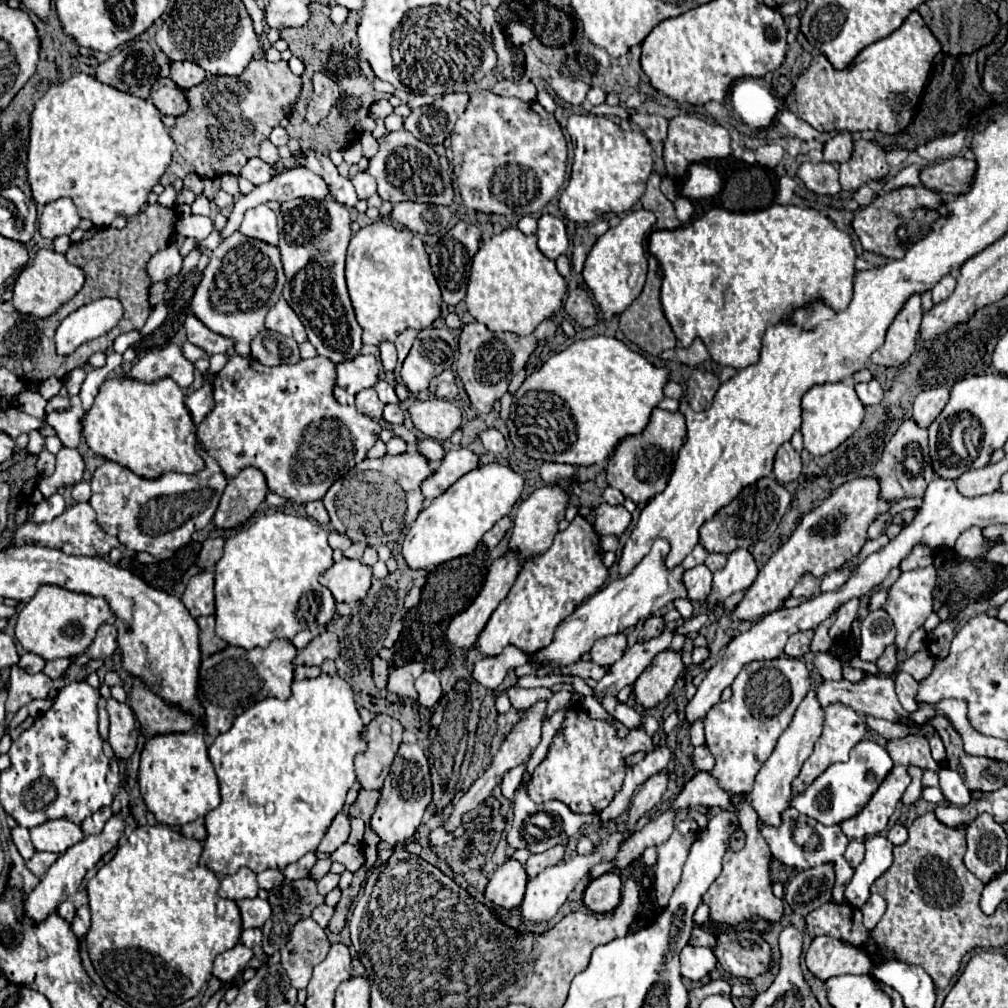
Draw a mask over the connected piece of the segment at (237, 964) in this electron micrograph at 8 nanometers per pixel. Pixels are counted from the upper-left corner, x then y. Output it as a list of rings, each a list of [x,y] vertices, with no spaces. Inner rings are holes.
[[[238,942],[234,948],[230,948],[230,950],[216,956],[214,972],[212,972],[214,978],[218,978],[222,982],[232,980],[236,976],[236,972],[248,964],[248,960],[252,956],[254,956],[254,952],[248,946],[244,946],[242,942]]]

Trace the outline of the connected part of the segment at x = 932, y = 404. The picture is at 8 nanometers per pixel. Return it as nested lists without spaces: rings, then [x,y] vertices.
[[[940,386],[940,388],[930,388],[918,394],[918,398],[914,400],[914,420],[918,426],[928,428],[934,418],[940,414],[940,410],[944,410],[944,406],[948,404],[950,398],[950,390]]]

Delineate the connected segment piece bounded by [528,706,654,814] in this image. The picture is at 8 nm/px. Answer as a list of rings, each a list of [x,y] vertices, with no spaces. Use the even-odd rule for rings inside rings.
[[[574,706],[562,722],[562,734],[552,740],[548,756],[534,770],[528,794],[538,804],[546,800],[560,800],[578,814],[602,812],[622,788],[624,758],[652,748],[652,738],[644,732],[644,728],[630,730],[624,740],[618,740],[616,730],[608,722],[592,720],[582,706]]]

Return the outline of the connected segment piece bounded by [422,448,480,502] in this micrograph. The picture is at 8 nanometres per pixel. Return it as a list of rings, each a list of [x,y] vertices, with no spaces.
[[[458,448],[458,450],[446,452],[440,468],[422,484],[422,492],[424,492],[426,500],[430,502],[436,496],[444,494],[458,478],[462,478],[466,472],[470,472],[478,466],[480,466],[480,458],[474,452],[470,452],[468,448]]]

